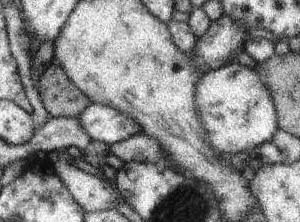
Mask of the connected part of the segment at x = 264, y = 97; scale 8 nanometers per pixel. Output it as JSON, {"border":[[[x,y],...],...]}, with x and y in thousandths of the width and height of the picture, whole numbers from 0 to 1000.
{"border":[[[790,270],[670,338],[653,369],[650,428],[650,491],[667,523],[667,559],[680,568],[680,595],[687,595],[687,649],[703,649],[707,667],[743,703],[853,667],[893,631],[907,631],[907,613],[930,581],[913,450],[887,396],[887,378],[873,369],[867,333],[840,306],[807,297]]]}

